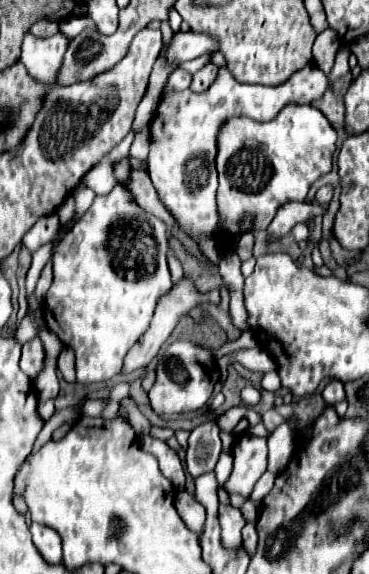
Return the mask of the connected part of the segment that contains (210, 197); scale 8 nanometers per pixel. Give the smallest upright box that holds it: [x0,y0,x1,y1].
[148,65,326,241]

